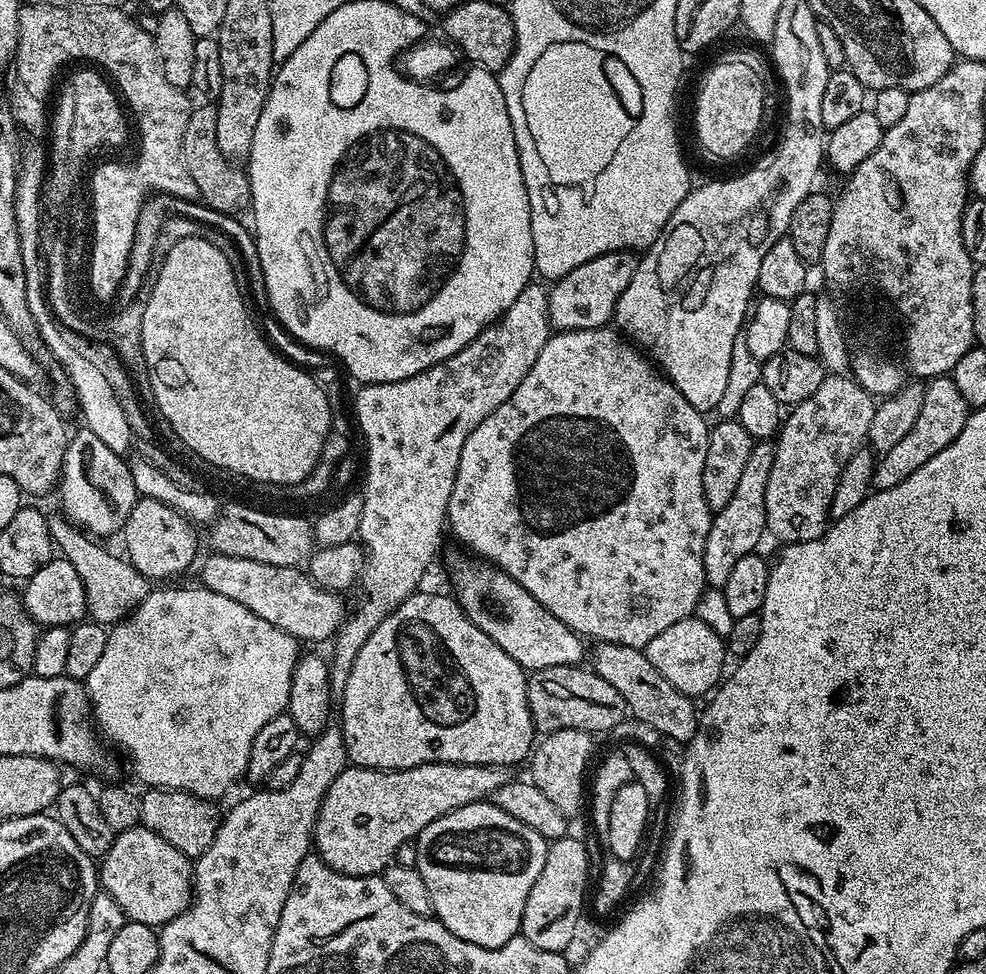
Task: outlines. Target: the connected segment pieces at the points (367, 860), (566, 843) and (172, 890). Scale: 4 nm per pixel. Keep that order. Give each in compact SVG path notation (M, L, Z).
M419 764L413 768L381 770L349 766L326 790L314 833L314 852L335 872L351 876L374 876L383 873L396 858L398 846L415 841L430 822L467 804L487 801L510 779L509 769L502 764Z
M575 834L551 841L546 854L546 866L542 866L542 874L538 874L538 882L534 882L534 886L530 888L530 898L526 898L520 935L538 946L538 950L567 953L576 936L584 904L586 908L584 891L587 888L589 891L587 846Z
M137 826L117 832L116 840L98 864L98 884L122 906L133 924L163 926L187 910L194 895L194 864L182 850L174 850L154 830Z

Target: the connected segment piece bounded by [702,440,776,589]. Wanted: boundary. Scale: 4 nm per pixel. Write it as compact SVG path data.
M762 440L753 443L750 459L738 478L738 487L734 490L730 502L715 513L710 526L710 534L706 534L706 546L702 554L703 566L706 570L706 584L709 588L723 589L734 571L734 565L746 554L759 549L760 539L766 536L766 481L770 478L770 466L774 462L775 443Z

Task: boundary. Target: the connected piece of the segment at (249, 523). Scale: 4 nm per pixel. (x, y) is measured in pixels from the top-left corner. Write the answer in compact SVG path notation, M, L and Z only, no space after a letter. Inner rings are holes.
M235 506L227 508L210 525L211 551L230 558L250 558L250 562L266 562L270 566L294 568L303 565L314 551L314 537L313 521L303 520L301 516L295 514L285 520L276 520L276 516L263 516L261 512L248 512Z

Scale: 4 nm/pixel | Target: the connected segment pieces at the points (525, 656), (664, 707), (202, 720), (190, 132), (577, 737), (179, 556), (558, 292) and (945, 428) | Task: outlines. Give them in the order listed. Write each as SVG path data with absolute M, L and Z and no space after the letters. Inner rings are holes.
M468 554L463 555L452 564L452 584L456 587L456 592L454 591L455 599L460 601L460 607L463 608L464 613L491 640L498 642L498 646L502 646L502 650L506 650L506 654L510 654L510 658L514 658L514 662L518 662L520 668L533 673L538 670L546 670L550 666L579 665L583 661L580 659L584 656L585 641L580 633L570 626L566 626L566 622L554 618L554 614L550 614L550 610L546 610L546 606L542 606L542 602L538 602L538 598L534 598L534 594L530 594L521 584L514 582L514 578L510 578L510 574L506 574L495 564L473 558ZM492 604L497 604L500 607L500 620L492 613Z
M606 642L597 643L595 648L596 660L592 664L593 671L605 678L606 682L610 682L610 686L614 686L614 690L618 690L618 694L622 694L622 698L628 704L628 712L631 717L633 715L648 727L656 730L661 737L670 737L682 743L691 740L699 724L698 708L694 706L695 701L676 690L674 686L670 686L670 682L666 682L666 678L662 678L662 674L658 674L658 670L654 670L654 666L650 666L650 660L646 658L643 649Z
M160 586L152 590L147 598L138 607L133 609L131 613L120 623L111 625L108 637L106 638L106 651L102 653L102 658L98 661L94 670L90 670L86 681L86 695L88 703L92 707L92 719L95 727L98 729L99 735L103 737L109 745L117 744L122 751L128 755L128 760L132 763L132 772L138 779L148 788L169 788L170 790L178 790L179 792L189 792L203 800L219 801L219 796L224 796L236 784L239 776L243 777L248 771L248 759L250 758L250 746L254 742L258 730L262 730L262 726L266 726L266 722L270 722L270 718L274 718L278 713L285 711L288 707L288 699L290 698L290 682L294 674L294 666L302 655L301 645L290 634L286 634L282 630L278 630L278 626L270 626L270 622L266 622L266 618L258 618L258 614L250 614L250 610L246 610L246 606L241 606L238 602L233 602L231 598L226 598L222 594L214 594L214 590L203 586L195 586L196 588L172 588L176 586Z
M211 103L193 107L190 122L186 122L184 135L184 167L188 169L190 178L194 178L194 186L198 186L200 200L215 212L225 212L227 216L236 216L247 209L252 202L252 191L247 171L243 167L226 159L218 150L215 133L216 110Z
M567 728L547 733L541 740L544 741L541 744L539 741L530 753L531 782L534 786L538 786L538 790L542 790L542 794L546 794L546 798L550 798L550 802L554 802L554 806L558 806L558 810L564 816L575 818L580 812L580 807L583 804L585 807L586 804L586 777L593 763L593 733Z
M154 498L137 499L122 529L126 559L149 582L172 582L196 560L196 532L191 520Z
M631 251L607 252L598 258L590 258L590 262L582 262L582 266L561 276L551 285L548 294L549 325L562 332L605 327L615 317L618 298L622 298L626 286L630 286L637 263L637 257Z
M951 375L934 376L927 381L924 389L924 401L922 402L922 414L918 414L918 422L914 422L914 430L902 438L902 442L896 443L889 452L883 453L875 461L873 470L872 488L879 490L898 486L898 482L910 478L918 466L930 462L938 450L946 450L958 434L962 434L962 426L966 426L970 415L970 409L966 398L958 394L958 386L954 386Z

